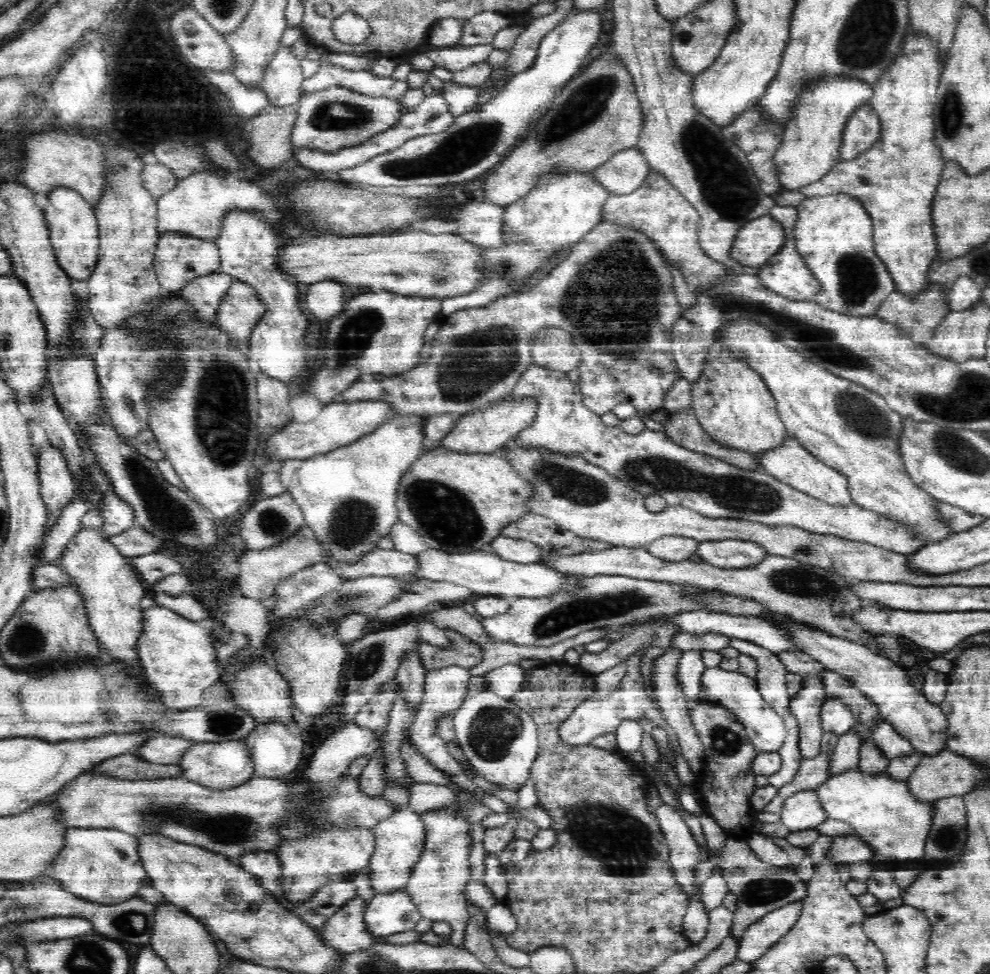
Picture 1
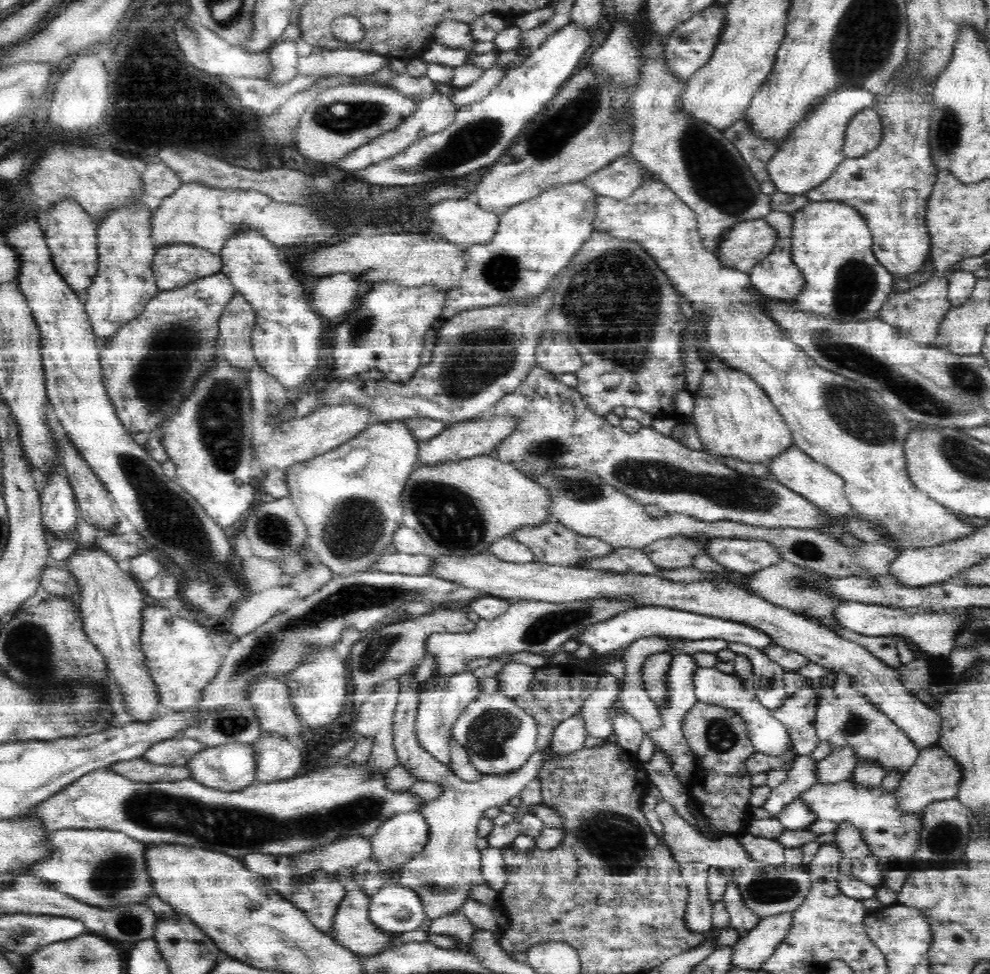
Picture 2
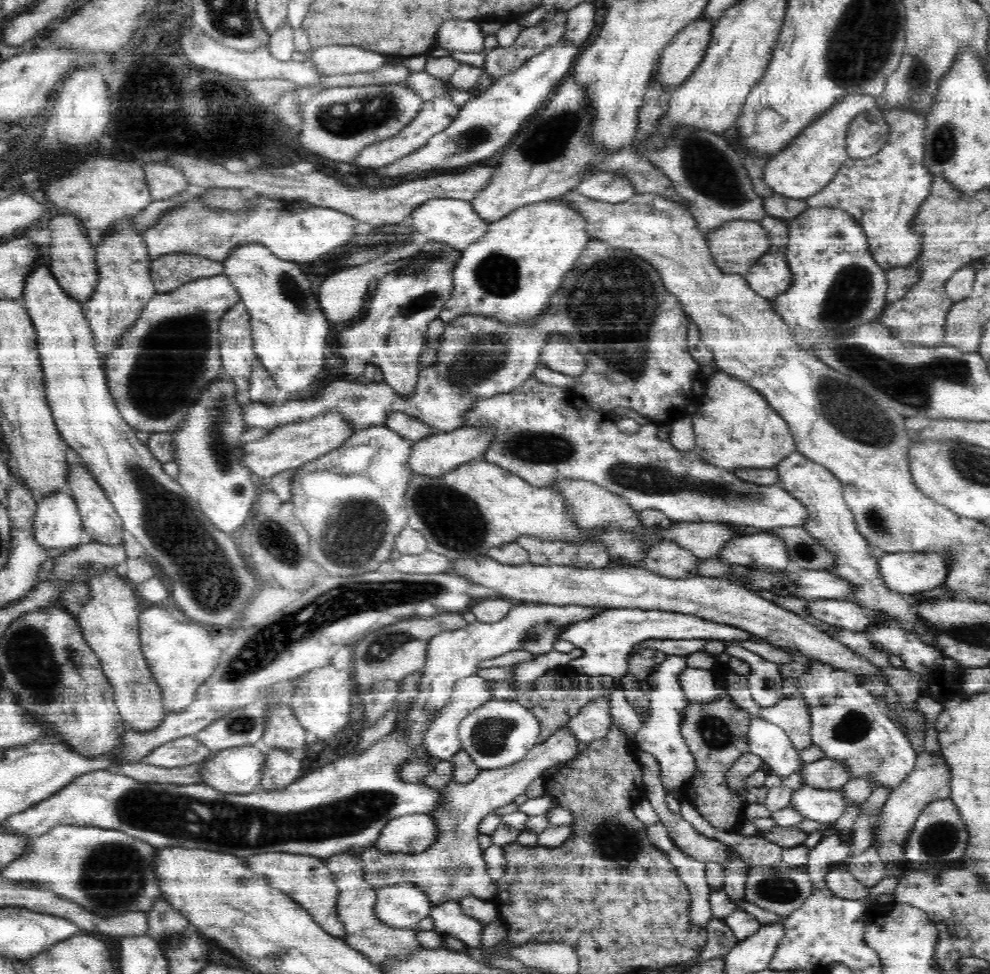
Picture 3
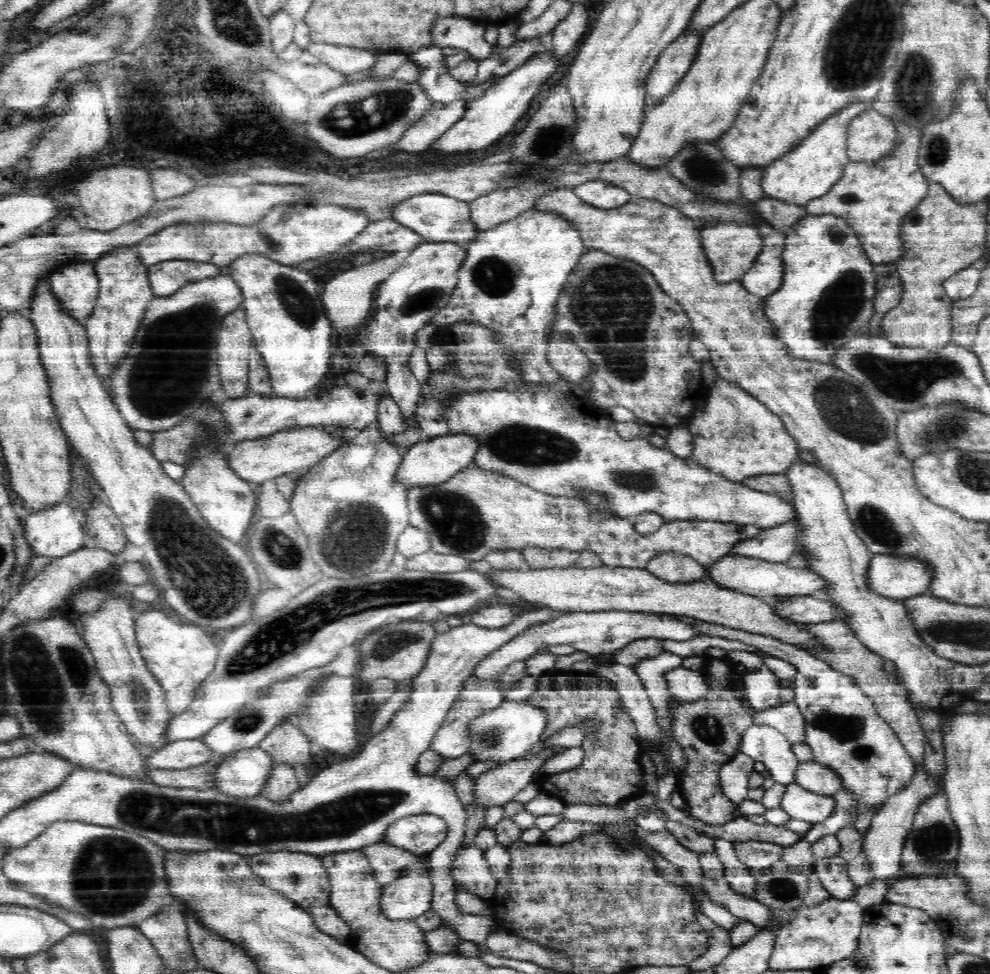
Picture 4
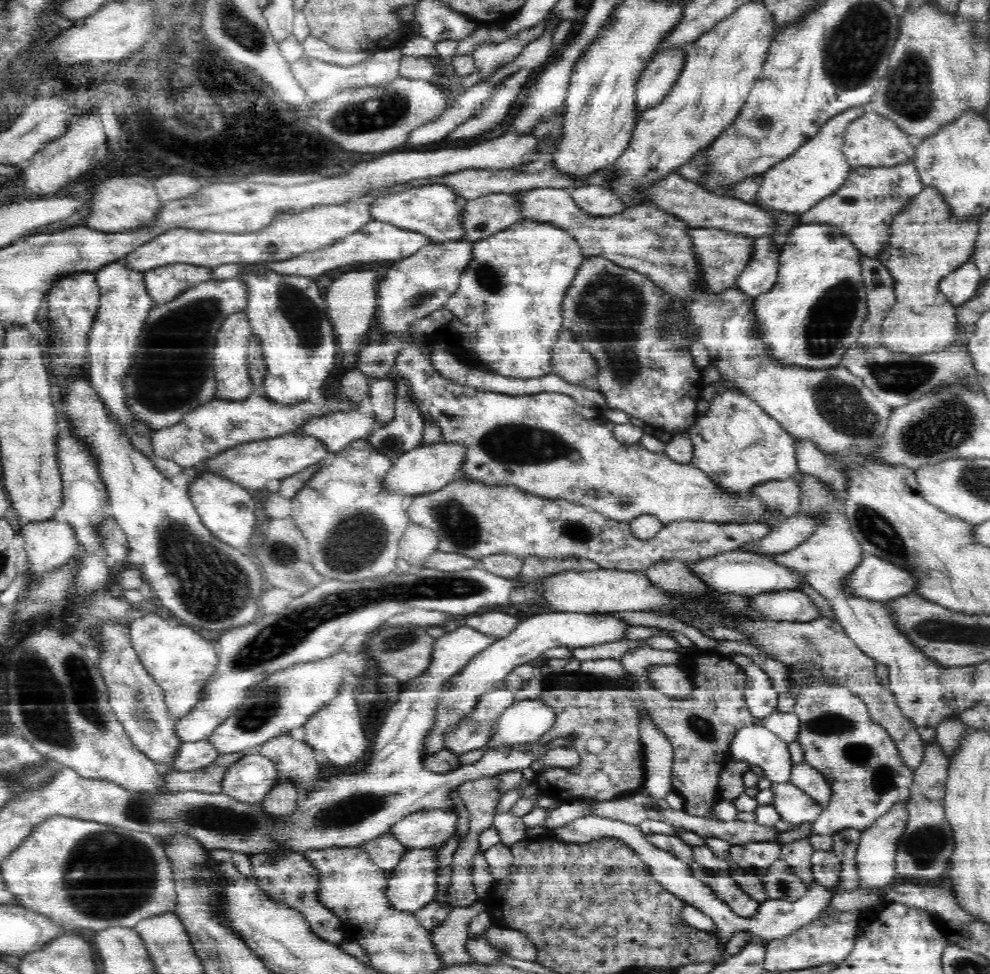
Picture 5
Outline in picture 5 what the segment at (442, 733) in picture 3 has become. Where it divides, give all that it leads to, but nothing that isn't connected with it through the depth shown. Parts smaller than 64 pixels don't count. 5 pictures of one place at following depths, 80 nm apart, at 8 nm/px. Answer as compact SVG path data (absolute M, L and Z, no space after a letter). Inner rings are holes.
M501 685L484 692L473 714L464 718L456 730L444 736L444 749L458 756L470 750L484 749L492 738L496 720L512 704L515 704L515 698L506 686Z

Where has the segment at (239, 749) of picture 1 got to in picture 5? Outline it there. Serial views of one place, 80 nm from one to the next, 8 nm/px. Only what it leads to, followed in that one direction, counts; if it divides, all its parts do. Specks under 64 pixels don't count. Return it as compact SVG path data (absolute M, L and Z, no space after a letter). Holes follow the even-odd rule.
M253 749L227 766L220 784L224 794L244 803L254 804L255 801L263 801L278 780L274 761L258 749Z

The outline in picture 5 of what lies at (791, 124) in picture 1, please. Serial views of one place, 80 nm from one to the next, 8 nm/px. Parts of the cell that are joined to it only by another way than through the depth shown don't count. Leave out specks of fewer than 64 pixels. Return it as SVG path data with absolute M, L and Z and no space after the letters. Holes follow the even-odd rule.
M864 105L848 108L831 117L810 140L802 144L793 156L774 164L764 172L762 184L753 202L764 211L766 208L786 212L788 215L806 214L816 201L835 192L851 170L844 154L845 130L849 125L867 112Z

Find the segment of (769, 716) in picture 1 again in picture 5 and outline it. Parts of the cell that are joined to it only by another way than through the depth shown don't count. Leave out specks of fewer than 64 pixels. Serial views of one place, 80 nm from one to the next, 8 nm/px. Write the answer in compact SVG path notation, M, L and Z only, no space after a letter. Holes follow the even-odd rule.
M654 665L649 668L647 677L657 691L670 697L686 698L693 691L690 672L679 665ZM760 724L734 736L729 761L736 760L760 766L763 775L776 783L788 782L794 768L787 742Z

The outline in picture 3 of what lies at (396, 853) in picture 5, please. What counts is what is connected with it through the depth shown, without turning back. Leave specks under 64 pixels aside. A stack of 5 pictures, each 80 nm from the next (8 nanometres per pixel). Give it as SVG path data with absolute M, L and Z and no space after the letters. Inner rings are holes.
M565 725L558 728L544 743L534 745L522 760L505 767L480 769L476 778L466 784L459 781L448 784L448 788L444 788L444 810L438 812L434 820L437 835L431 848L422 853L406 855L381 854L371 846L360 856L364 863L364 881L375 889L398 883L414 883L426 894L428 902L432 902L434 908L446 902L460 903L465 896L492 900L497 894L497 882L489 877L483 851L478 843L480 820L526 792L529 784L544 775L543 770L570 761L578 753L578 743L580 742L569 733L569 728Z

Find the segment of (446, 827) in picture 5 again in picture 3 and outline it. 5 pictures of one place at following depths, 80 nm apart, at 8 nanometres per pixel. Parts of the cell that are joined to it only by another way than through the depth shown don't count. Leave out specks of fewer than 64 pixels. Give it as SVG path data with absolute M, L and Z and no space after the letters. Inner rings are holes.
M422 813L394 817L383 825L373 846L381 854L425 852L434 844L437 826L434 819Z

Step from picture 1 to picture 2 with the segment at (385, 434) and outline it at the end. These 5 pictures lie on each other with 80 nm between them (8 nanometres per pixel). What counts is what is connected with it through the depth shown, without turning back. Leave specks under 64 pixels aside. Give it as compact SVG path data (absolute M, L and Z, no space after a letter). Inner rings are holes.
M399 420L385 421L370 424L365 431L340 447L286 468L289 497L305 524L306 545L313 550L316 563L341 576L374 570L377 558L387 553L386 548L393 543L396 528L403 524L400 496L408 477L416 468L418 451L419 442L416 442L416 436L409 431L408 425L400 424Z

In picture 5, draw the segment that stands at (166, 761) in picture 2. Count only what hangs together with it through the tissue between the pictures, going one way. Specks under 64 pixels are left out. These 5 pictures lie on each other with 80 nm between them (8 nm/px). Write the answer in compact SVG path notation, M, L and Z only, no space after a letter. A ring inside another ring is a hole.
M209 740L182 741L173 754L171 766L178 771L190 772L206 768L218 758L219 752Z

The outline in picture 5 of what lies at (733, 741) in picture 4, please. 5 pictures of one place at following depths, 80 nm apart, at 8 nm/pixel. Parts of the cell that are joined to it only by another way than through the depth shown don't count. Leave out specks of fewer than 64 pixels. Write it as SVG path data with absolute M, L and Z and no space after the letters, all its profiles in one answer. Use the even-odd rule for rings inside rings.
M715 654L715 658L716 664L702 664L697 660L694 668L690 670L693 691L686 698L670 697L656 689L652 690L646 686L644 678L638 678L636 688L631 689L612 684L600 685L600 690L568 690L568 688L544 690L540 694L540 703L546 704L555 713L554 724L546 734L540 735L534 742L514 749L528 751L533 745L548 744L554 738L574 736L576 739L571 747L580 755L580 762L568 768L548 767L538 771L533 781L539 794L554 798L558 803L579 798L602 802L638 796L646 780L643 744L640 740L640 715L647 715L655 728L671 742L673 765L670 783L672 790L684 799L684 810L692 816L712 818L716 804L722 801L719 790L720 772L729 761L729 748L732 746L734 736L743 729L757 725L746 707L746 672L728 657L722 658Z

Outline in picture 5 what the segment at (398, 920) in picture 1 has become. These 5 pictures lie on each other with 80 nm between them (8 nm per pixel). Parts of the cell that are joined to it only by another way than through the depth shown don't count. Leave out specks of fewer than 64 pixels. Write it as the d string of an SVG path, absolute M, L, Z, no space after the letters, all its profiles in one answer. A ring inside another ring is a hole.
M426 848L424 851L412 851L406 849L404 858L394 868L392 875L387 880L386 898L391 910L413 914L426 904L436 899L438 888L438 853L439 848Z

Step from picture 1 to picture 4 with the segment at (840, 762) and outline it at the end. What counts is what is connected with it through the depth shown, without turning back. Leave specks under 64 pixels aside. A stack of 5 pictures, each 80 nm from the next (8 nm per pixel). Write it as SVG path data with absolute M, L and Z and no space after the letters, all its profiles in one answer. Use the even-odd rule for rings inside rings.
M814 761L799 762L793 782L822 796L834 796L841 789L840 777L827 766Z

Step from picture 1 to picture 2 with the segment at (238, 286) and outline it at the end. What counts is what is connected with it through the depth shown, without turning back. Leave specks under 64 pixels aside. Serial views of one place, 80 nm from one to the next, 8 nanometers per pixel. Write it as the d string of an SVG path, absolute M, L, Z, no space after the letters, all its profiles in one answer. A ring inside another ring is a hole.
M236 290L234 298L224 308L219 320L219 338L223 340L222 356L237 365L248 376L255 364L251 334L256 317L252 305Z

